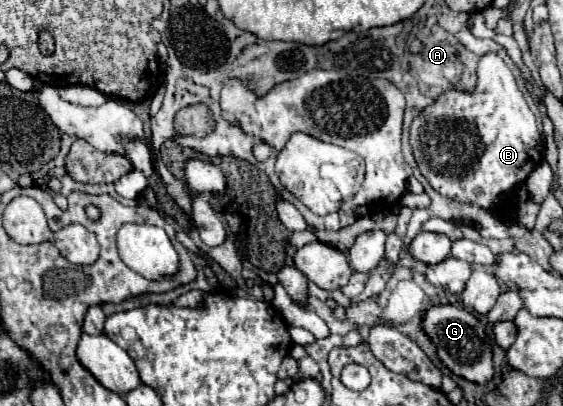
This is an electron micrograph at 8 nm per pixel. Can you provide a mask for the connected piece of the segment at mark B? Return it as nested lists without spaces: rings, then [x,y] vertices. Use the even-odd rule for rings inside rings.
[[[488,52],[478,64],[478,84],[472,94],[448,92],[442,94],[432,106],[418,114],[410,128],[410,144],[420,172],[430,182],[430,186],[458,202],[468,202],[480,206],[488,212],[496,210],[502,202],[510,198],[516,186],[524,184],[528,174],[542,162],[542,134],[536,128],[536,116],[524,100],[516,78],[508,64],[496,54]]]

